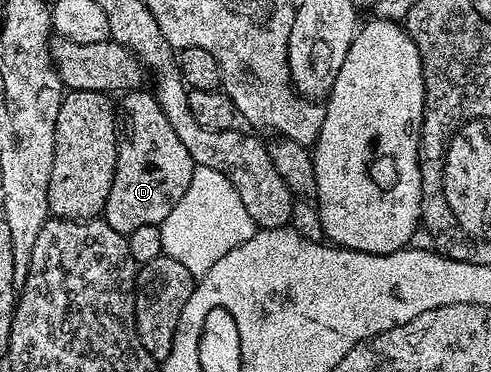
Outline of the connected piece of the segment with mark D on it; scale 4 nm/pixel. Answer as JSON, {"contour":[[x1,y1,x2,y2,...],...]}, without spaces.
{"contour":[[150,91,125,92,122,93,121,100,123,105,120,103,117,108,117,116,121,123,117,128,117,158,113,186,109,190,109,198,105,202,101,216,109,226,113,226,113,230,129,234,141,226,160,225,165,218,169,218,169,210,173,210,173,206,181,202,185,190,189,190,189,182,193,178,196,164,193,158,189,158,189,150,181,146,181,138,173,134,169,118,165,118,161,106]]}

